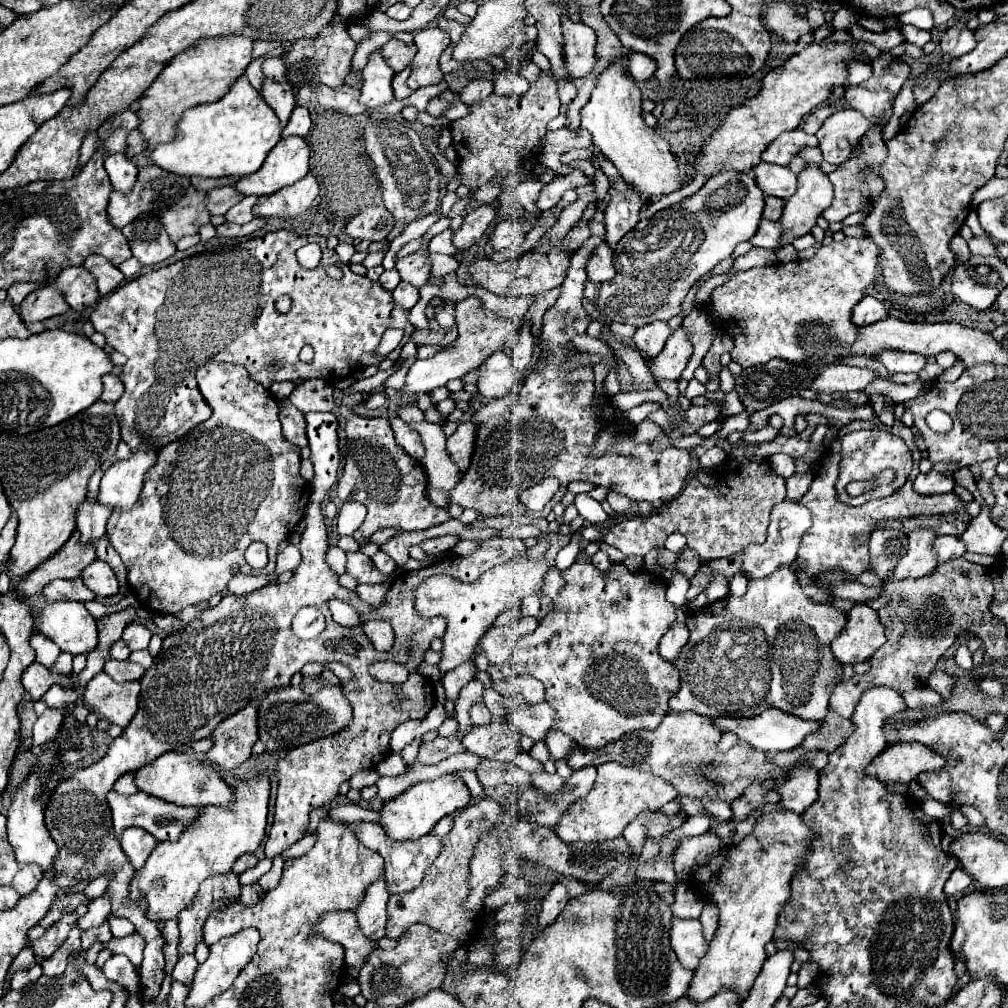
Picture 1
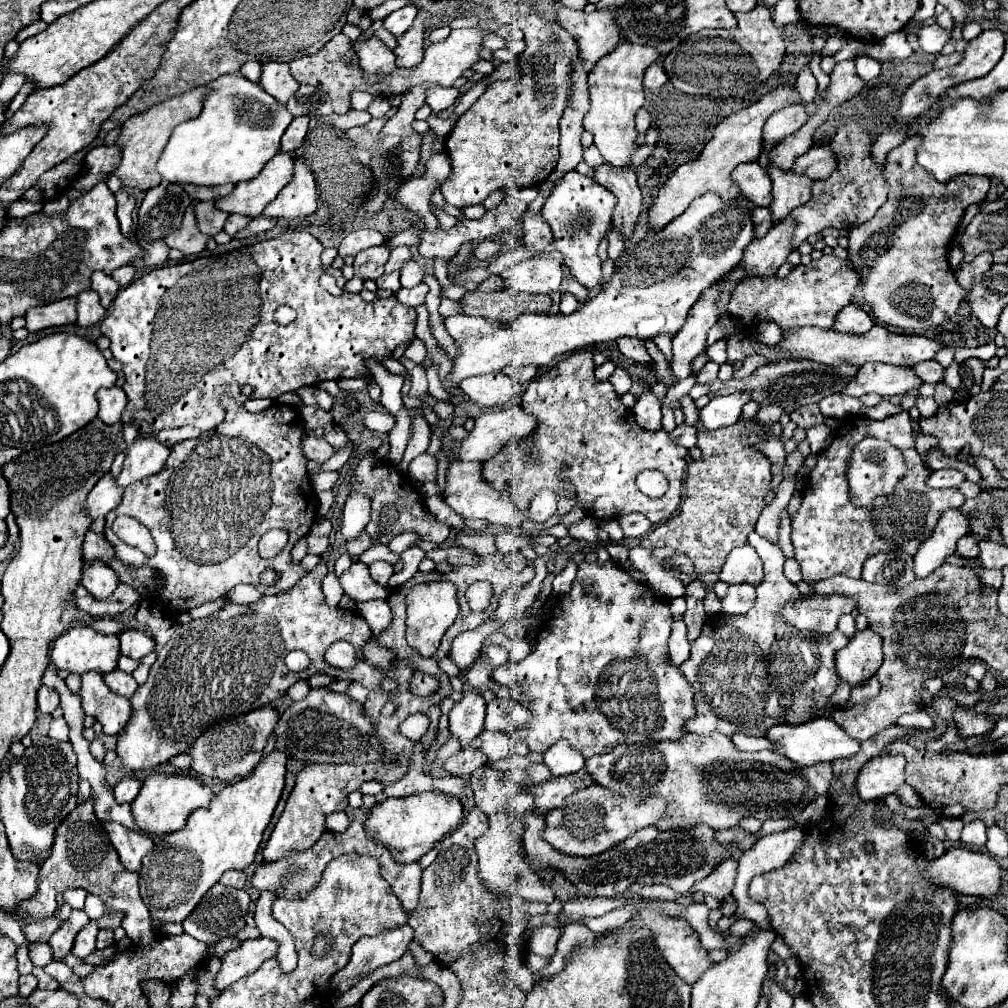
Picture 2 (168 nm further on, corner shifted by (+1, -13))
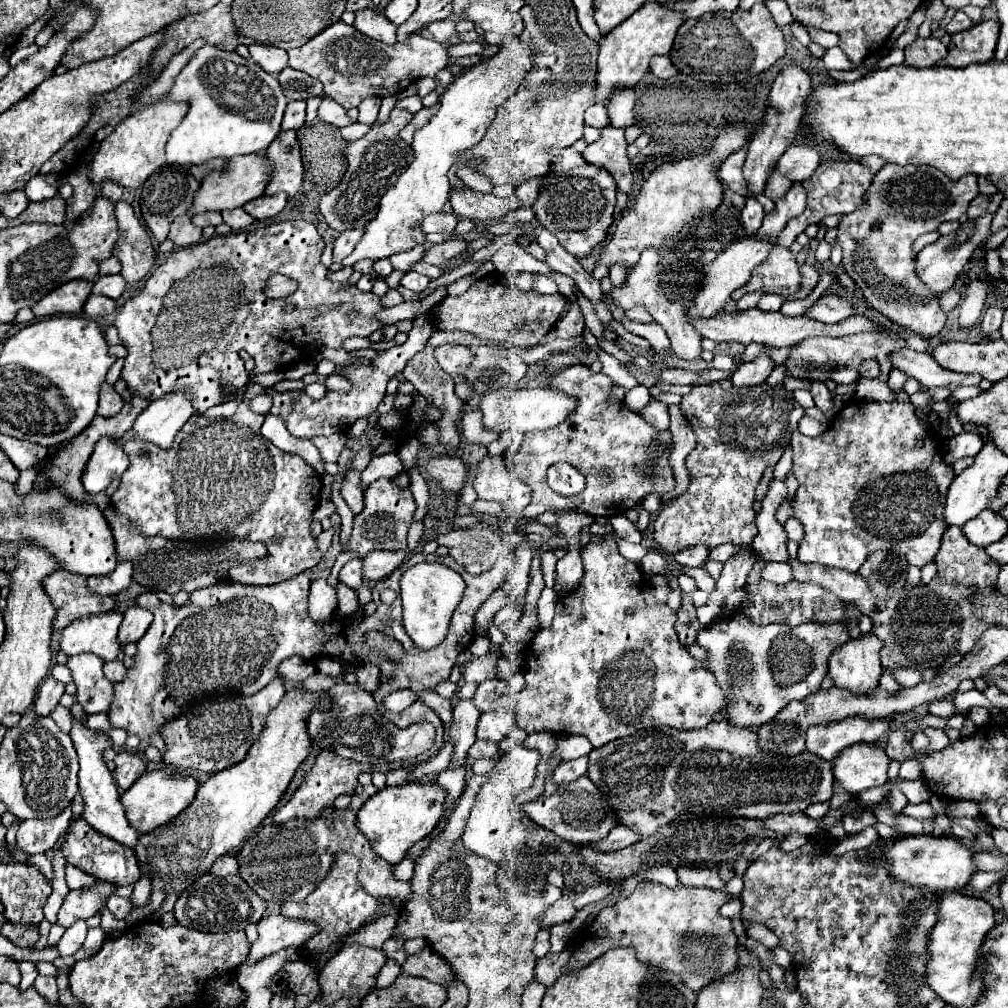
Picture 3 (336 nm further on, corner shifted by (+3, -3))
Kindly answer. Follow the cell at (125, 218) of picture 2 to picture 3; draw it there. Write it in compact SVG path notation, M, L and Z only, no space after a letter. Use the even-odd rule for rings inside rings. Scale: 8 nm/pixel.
M126 200L116 202L116 220L120 230L120 240L116 242L112 254L122 264L122 276L128 284L138 284L144 280L154 266L154 244L152 236L134 218L134 210Z

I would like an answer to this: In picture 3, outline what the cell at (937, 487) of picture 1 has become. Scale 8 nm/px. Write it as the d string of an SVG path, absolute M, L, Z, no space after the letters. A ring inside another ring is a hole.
M962 432L958 436L952 436L946 444L946 452L944 452L944 462L948 466L952 466L956 460L966 458L966 456L976 456L982 448L982 438L978 436L978 432Z

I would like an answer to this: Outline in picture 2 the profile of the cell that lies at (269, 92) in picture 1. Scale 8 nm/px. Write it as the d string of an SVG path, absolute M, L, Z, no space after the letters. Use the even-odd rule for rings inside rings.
M264 62L260 86L282 104L298 90L298 82L292 78L286 62Z

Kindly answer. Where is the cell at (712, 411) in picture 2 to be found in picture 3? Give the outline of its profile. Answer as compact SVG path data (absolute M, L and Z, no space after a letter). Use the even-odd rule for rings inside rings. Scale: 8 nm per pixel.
M760 354L756 360L744 362L738 366L738 370L732 374L732 388L742 390L742 388L760 386L768 378L772 368L774 368L774 362L766 354Z

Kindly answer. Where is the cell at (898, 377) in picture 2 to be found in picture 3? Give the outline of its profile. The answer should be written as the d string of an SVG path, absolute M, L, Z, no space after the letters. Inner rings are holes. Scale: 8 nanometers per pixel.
M902 348L894 354L888 356L890 368L898 368L904 372L908 378L916 378L922 386L934 388L934 386L944 386L948 390L954 390L958 386L968 386L980 384L980 374L956 374L950 370L944 370L942 366L936 366L932 362L928 352L916 352L910 348Z

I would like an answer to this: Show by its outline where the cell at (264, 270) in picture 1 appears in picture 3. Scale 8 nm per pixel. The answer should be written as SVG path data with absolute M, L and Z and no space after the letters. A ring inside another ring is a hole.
M296 220L296 222L280 222L280 224L270 224L270 226L264 226L264 228L258 228L258 230L252 230L252 232L240 232L240 234L228 234L228 236L216 236L216 238L210 238L206 242L198 242L194 246L188 246L188 248L180 248L176 252L172 252L164 264L156 266L148 278L144 280L144 286L138 288L120 308L120 312L116 314L116 322L114 326L118 328L118 336L120 336L120 344L128 350L128 356L124 358L124 370L122 370L122 380L126 382L126 388L128 390L134 390L138 396L146 398L148 402L154 402L166 394L172 394L172 392L186 392L194 410L198 414L204 414L208 408L216 406L222 402L222 392L224 390L230 390L230 392L236 392L240 388L246 386L248 382L248 372L244 368L244 356L250 356L256 366L252 374L264 374L267 372L284 372L288 366L292 366L294 362L300 364L300 362L312 362L314 360L314 354L320 346L326 346L326 348L342 348L344 340L346 338L352 338L352 336L370 336L372 332L380 330L384 324L380 320L376 320L376 314L380 310L384 310L382 306L382 298L376 296L374 292L362 292L358 290L354 284L340 284L340 282L332 282L328 278L330 270L320 262L320 256L322 256L322 250L324 250L324 240L320 238L318 230L310 224L310 222L304 222L304 220ZM272 274L284 274L288 278L294 278L298 282L298 290L286 298L268 298L264 288L266 288L266 282ZM290 300L290 304L294 304L296 308L286 314L282 308L284 304Z

